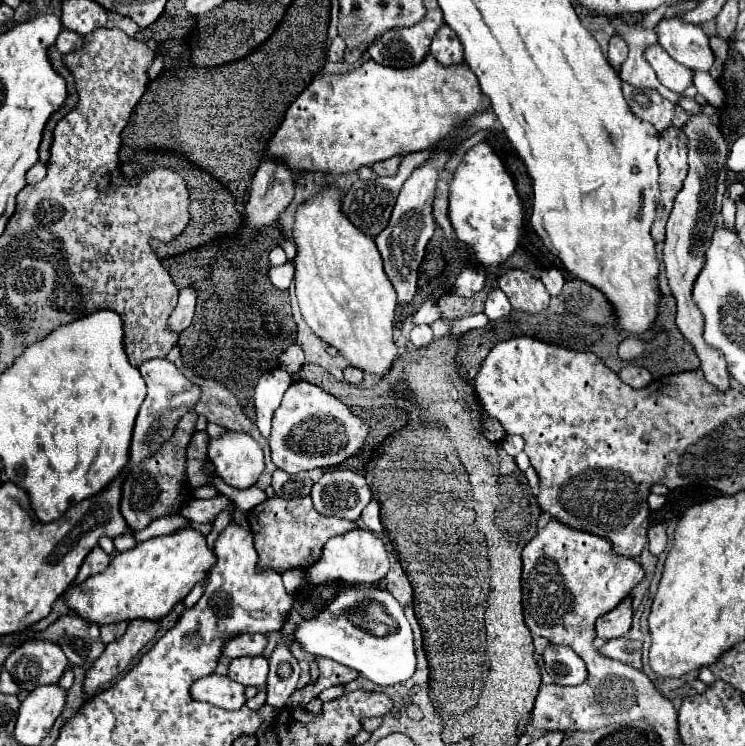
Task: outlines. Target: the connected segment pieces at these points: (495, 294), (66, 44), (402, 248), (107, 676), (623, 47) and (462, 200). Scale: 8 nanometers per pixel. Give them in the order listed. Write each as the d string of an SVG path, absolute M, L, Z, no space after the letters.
M490 283L490 291L488 291L488 297L486 297L486 303L484 303L486 317L496 321L500 317L506 317L510 311L512 311L512 307L510 307L508 297L498 287L492 287L492 283Z
M64 29L60 35L58 35L58 39L56 39L56 49L62 53L62 55L66 55L66 53L72 53L76 47L80 47L82 45L82 37L78 35L78 33L72 33L72 31L68 31L68 29Z
M440 147L434 149L434 157L424 163L422 167L418 167L410 179L404 183L398 201L394 205L392 217L388 221L388 225L394 225L394 233L392 233L392 249L388 249L388 227L384 231L378 233L376 237L376 247L384 259L384 271L388 275L388 279L392 281L396 295L398 295L398 303L406 305L412 301L414 293L416 293L416 281L418 281L418 267L424 259L424 251L426 245L436 229L436 223L432 219L432 197L434 197L434 185L436 185L436 177L440 175L440 169L444 169L444 163L450 159L452 147Z
M136 619L130 621L126 633L106 645L106 651L100 655L100 659L88 669L84 679L84 691L86 695L94 695L106 681L110 681L114 675L122 673L130 661L138 655L138 651L156 635L158 623L148 619Z
M614 35L610 39L610 45L608 45L608 63L614 69L620 69L622 63L626 61L626 57L628 57L628 45L626 45L626 41L620 35Z
M478 143L466 151L448 187L448 217L456 239L474 251L476 261L486 269L488 277L496 275L500 265L518 247L524 223L524 205L512 177L506 173L494 149L488 143Z

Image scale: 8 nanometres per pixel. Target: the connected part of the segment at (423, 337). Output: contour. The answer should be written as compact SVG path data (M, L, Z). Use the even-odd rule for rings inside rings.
M416 325L410 333L410 341L414 347L428 347L432 339L434 339L434 333L428 325Z

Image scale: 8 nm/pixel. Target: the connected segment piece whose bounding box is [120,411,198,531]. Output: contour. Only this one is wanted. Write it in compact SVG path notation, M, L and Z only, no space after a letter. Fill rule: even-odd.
M188 411L178 421L176 431L172 433L172 437L156 453L152 453L152 457L144 459L136 467L132 467L132 471L124 479L122 499L120 499L120 513L126 519L126 523L128 523L130 529L140 531L150 521L168 515L168 509L176 509L176 513L178 513L178 509L182 507L182 499L186 495L186 491L182 491L182 487L184 487L186 447L188 447L188 443L192 439L196 419L198 419L198 415L194 411Z

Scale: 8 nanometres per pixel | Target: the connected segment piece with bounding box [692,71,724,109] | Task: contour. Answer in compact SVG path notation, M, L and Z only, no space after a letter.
M694 71L692 83L696 85L698 93L700 93L712 107L716 107L716 109L722 107L722 103L724 103L724 93L722 93L722 89L720 89L720 85L718 85L716 79L712 79L712 77L710 77L708 73L704 73L704 71Z

